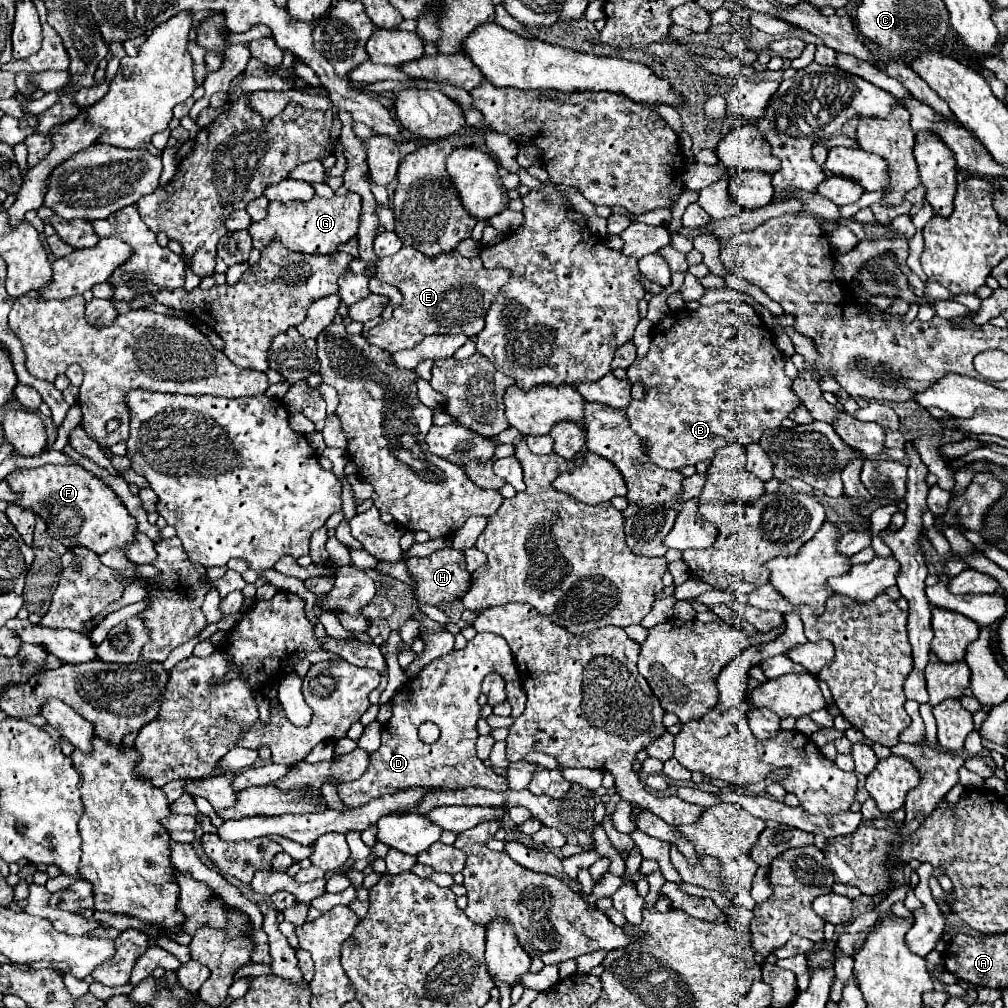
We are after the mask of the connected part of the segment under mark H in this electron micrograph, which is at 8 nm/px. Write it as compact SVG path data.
M441 549L431 553L429 557L411 557L407 561L409 573L415 577L417 585L415 585L415 593L417 593L417 603L425 603L425 605L439 605L439 601L443 605L461 599L467 589L471 587L471 575L465 569L465 557L461 551L457 549Z

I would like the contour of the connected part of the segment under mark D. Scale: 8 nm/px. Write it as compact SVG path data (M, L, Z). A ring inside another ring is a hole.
M477 633L465 649L435 659L419 673L419 677L407 681L391 699L393 717L381 731L381 747L369 753L367 771L357 781L339 785L343 805L361 807L371 799L411 787L461 789L479 785L493 791L509 789L507 779L493 769L487 769L475 753L475 741L479 737L477 719L481 717L477 697L485 675L491 671L497 671L506 682L519 680L507 641L493 633ZM425 721L431 721L441 729L441 737L433 745L427 745L417 737L417 729Z

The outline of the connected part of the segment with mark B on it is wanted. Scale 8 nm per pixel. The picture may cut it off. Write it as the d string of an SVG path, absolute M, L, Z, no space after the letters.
M717 303L695 311L669 313L657 327L649 353L627 369L627 379L631 383L641 381L647 393L645 401L631 401L627 407L631 429L645 439L651 461L663 469L681 469L687 461L709 461L715 449L729 443L755 443L763 431L779 427L801 405L783 365L785 357L775 347L771 331L747 303Z

